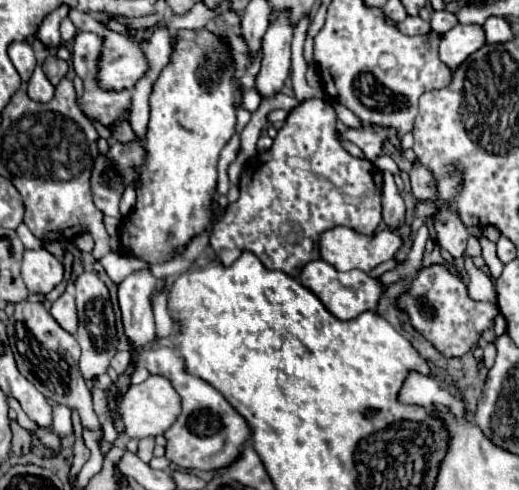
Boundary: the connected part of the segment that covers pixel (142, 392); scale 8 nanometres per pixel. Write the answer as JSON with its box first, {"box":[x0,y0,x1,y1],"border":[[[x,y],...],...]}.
{"box":[104,368,180,440],"border":[[[108,368],[107,374],[112,379],[110,388],[104,390],[108,408],[110,408],[110,418],[114,418],[114,420],[120,418],[124,422],[124,432],[128,438],[140,440],[146,436],[164,434],[172,426],[172,422],[180,414],[180,396],[176,394],[172,384],[164,376],[150,376],[146,382],[142,382],[138,386],[130,386],[122,396],[118,396],[118,390],[116,390],[118,373],[114,369]]]}

